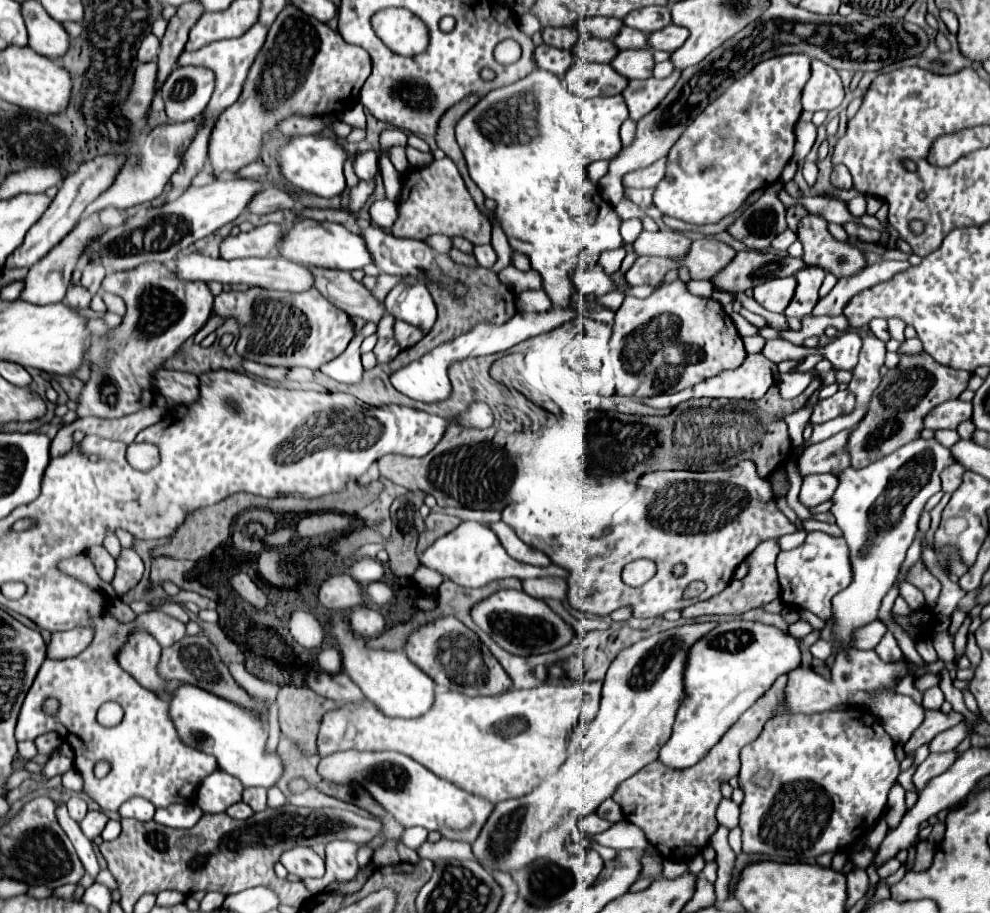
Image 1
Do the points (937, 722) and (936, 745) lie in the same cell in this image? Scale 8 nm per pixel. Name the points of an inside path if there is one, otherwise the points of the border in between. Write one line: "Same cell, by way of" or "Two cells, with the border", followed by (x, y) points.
Two cells, with the border (929, 743), (938, 734), (944, 732), (944, 730), (949, 730), (950, 728), (959, 725), (959, 723), (963, 721)

